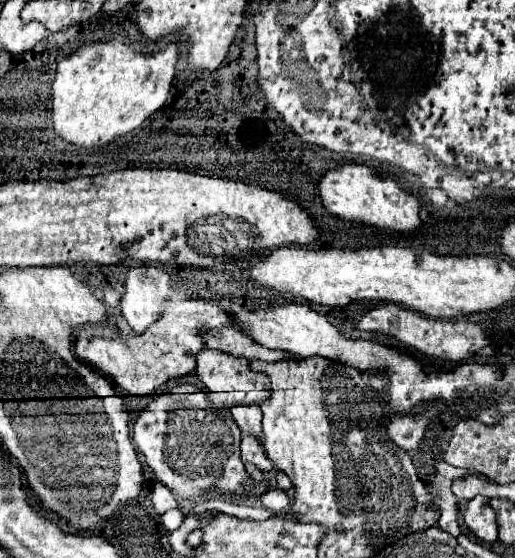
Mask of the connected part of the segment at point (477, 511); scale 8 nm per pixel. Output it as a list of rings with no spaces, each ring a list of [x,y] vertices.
[[[477,496],[467,502],[467,508],[463,512],[465,526],[481,540],[495,542],[497,540],[497,518],[493,508],[489,506],[489,498]]]

